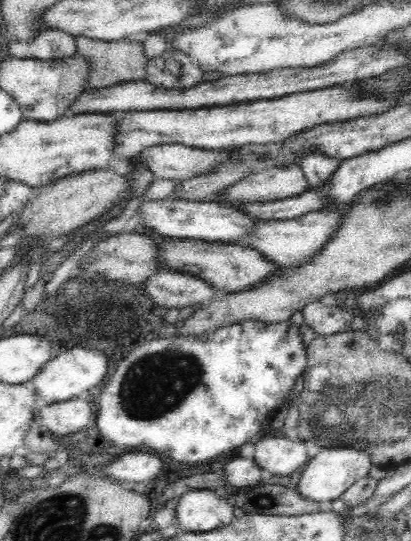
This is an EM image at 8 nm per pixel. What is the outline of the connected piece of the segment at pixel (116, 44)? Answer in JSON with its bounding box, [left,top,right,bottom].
[73,36,149,91]

